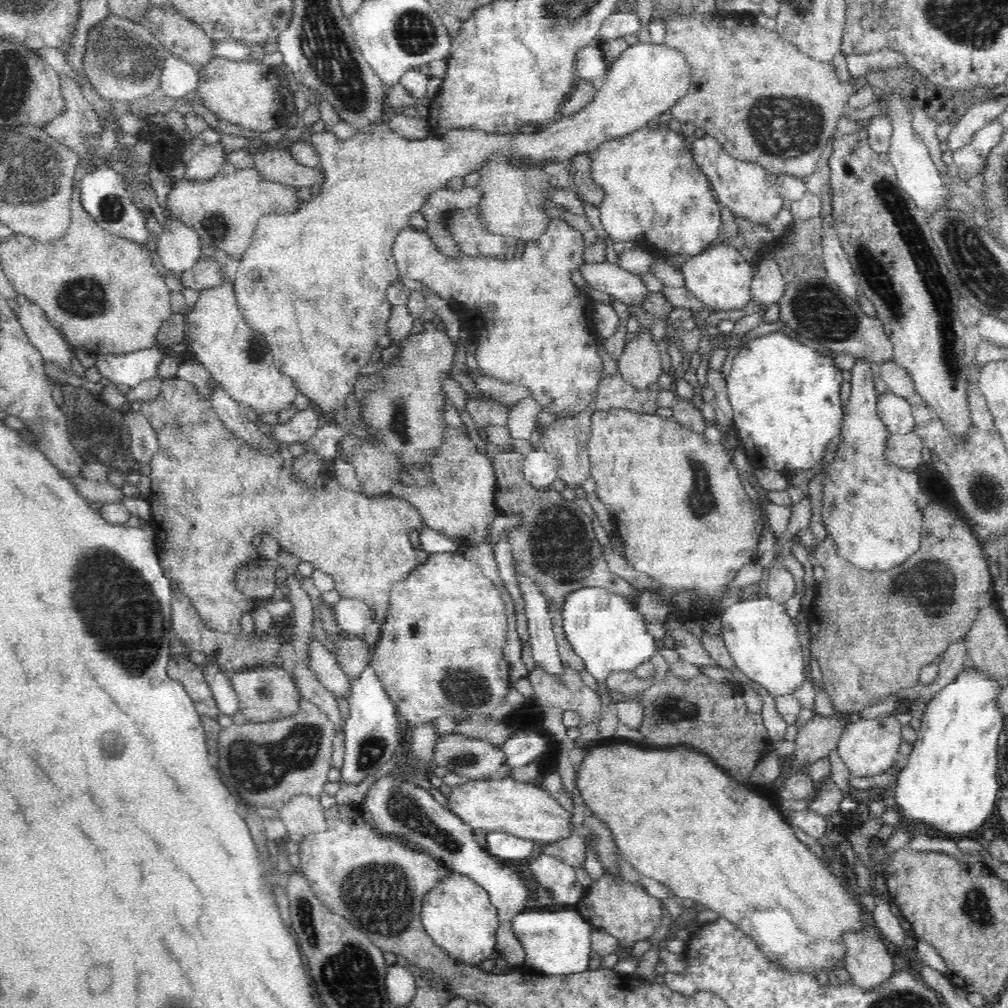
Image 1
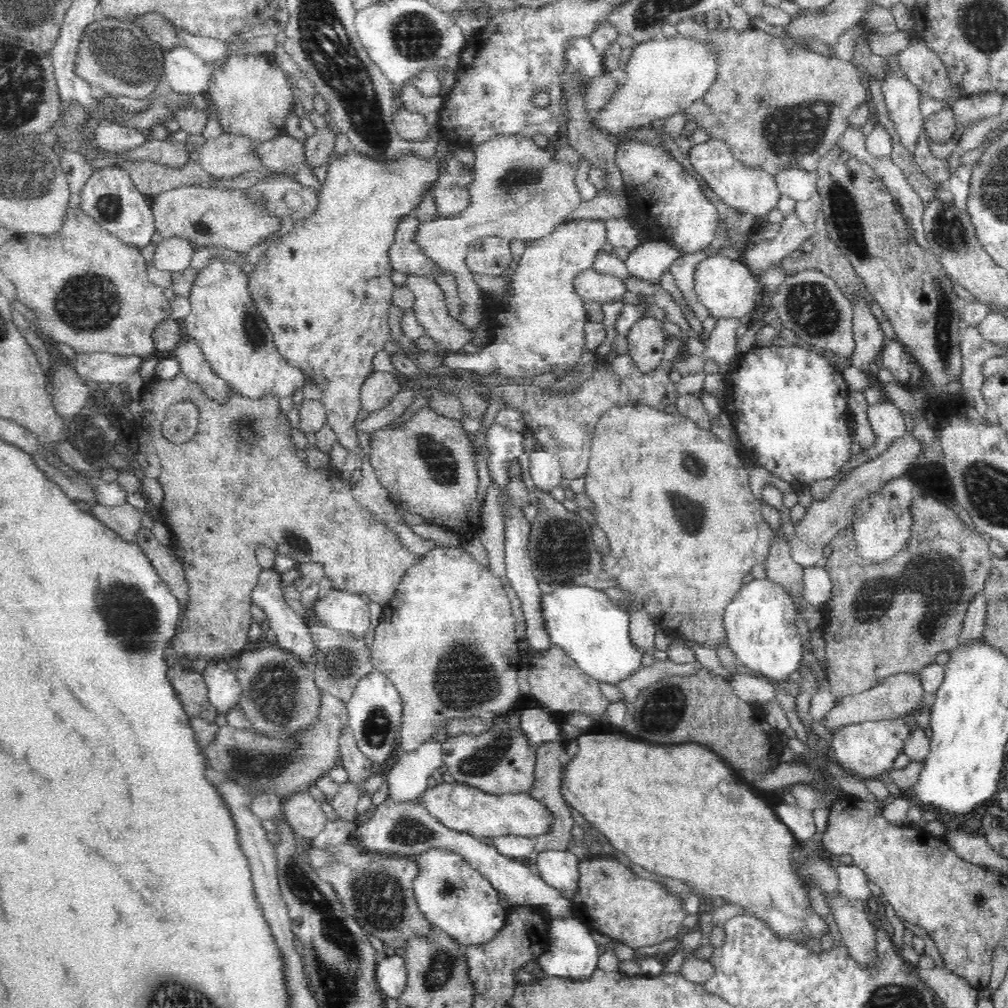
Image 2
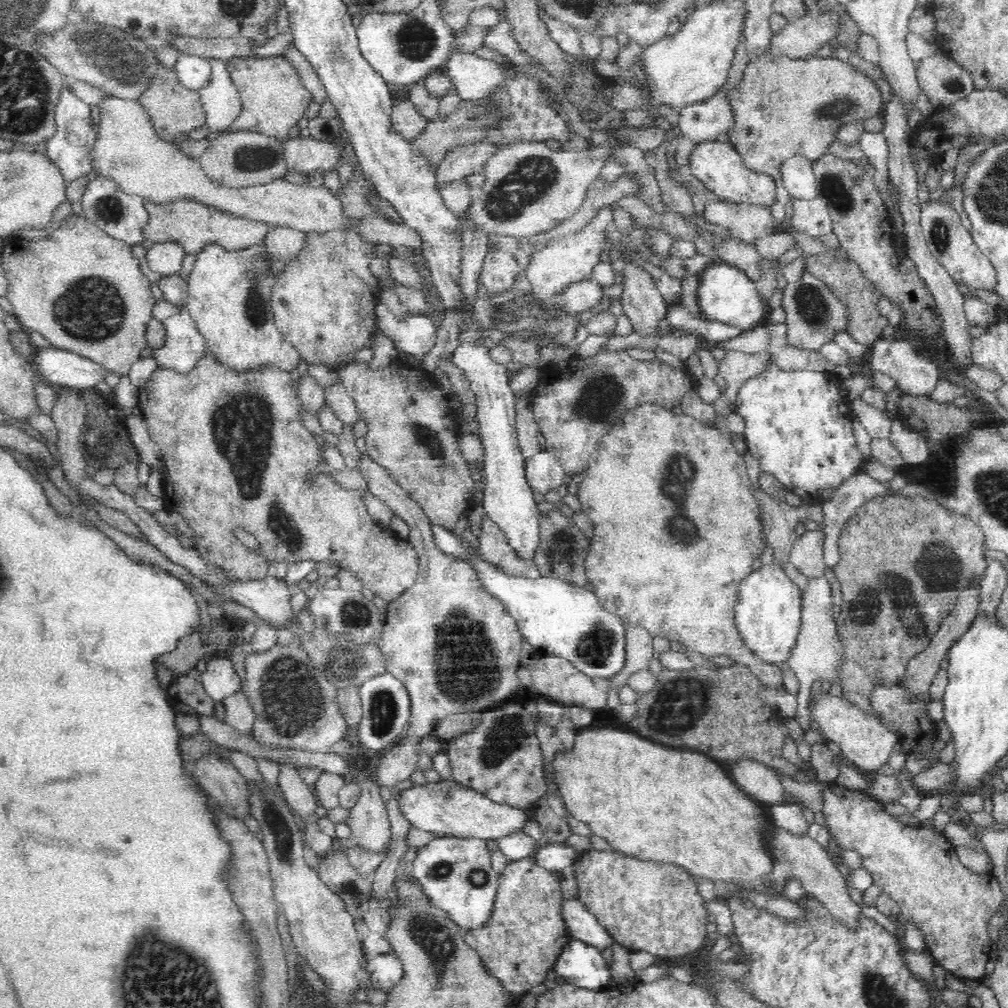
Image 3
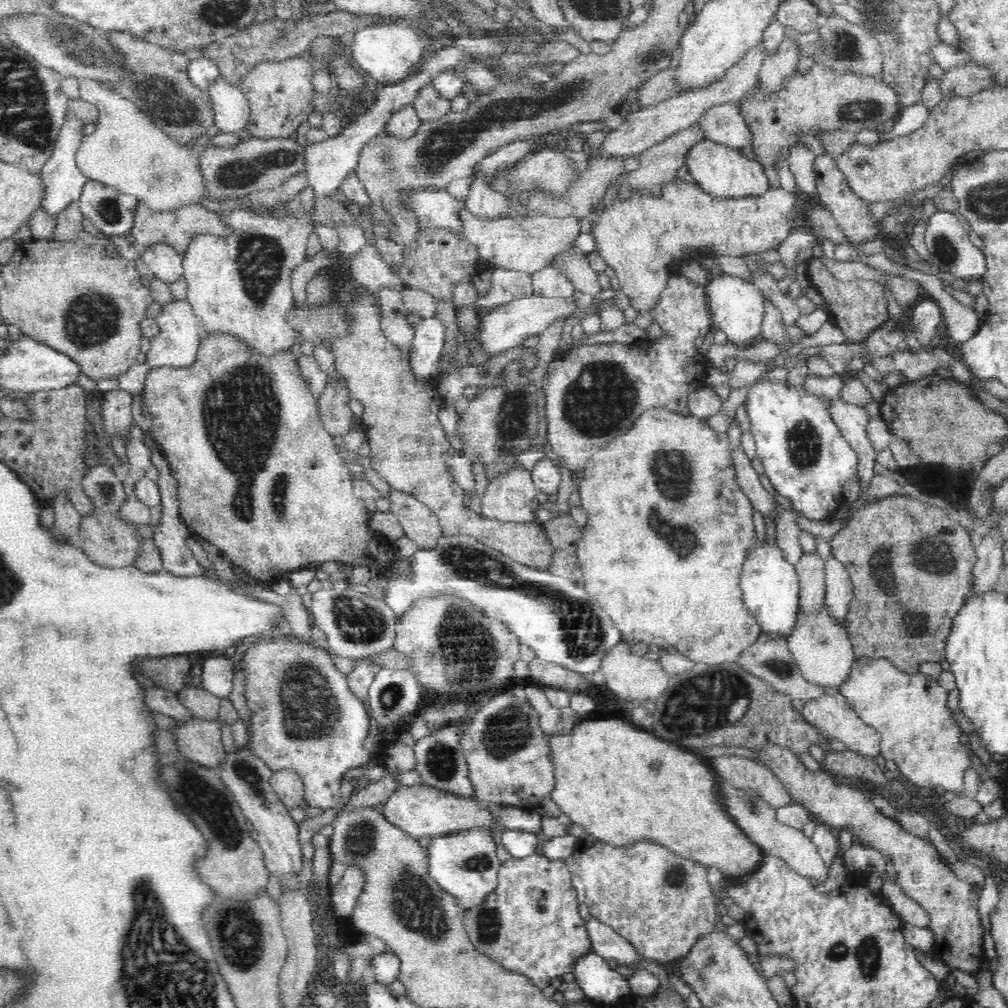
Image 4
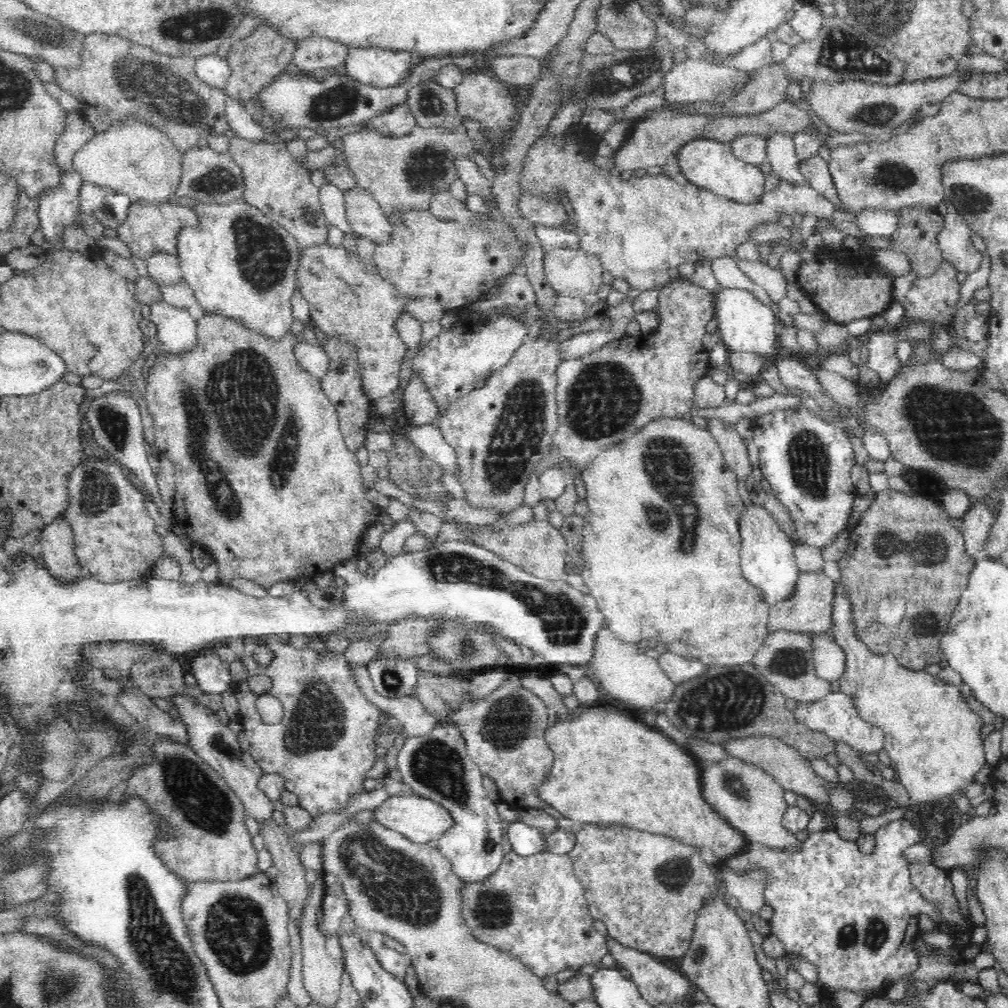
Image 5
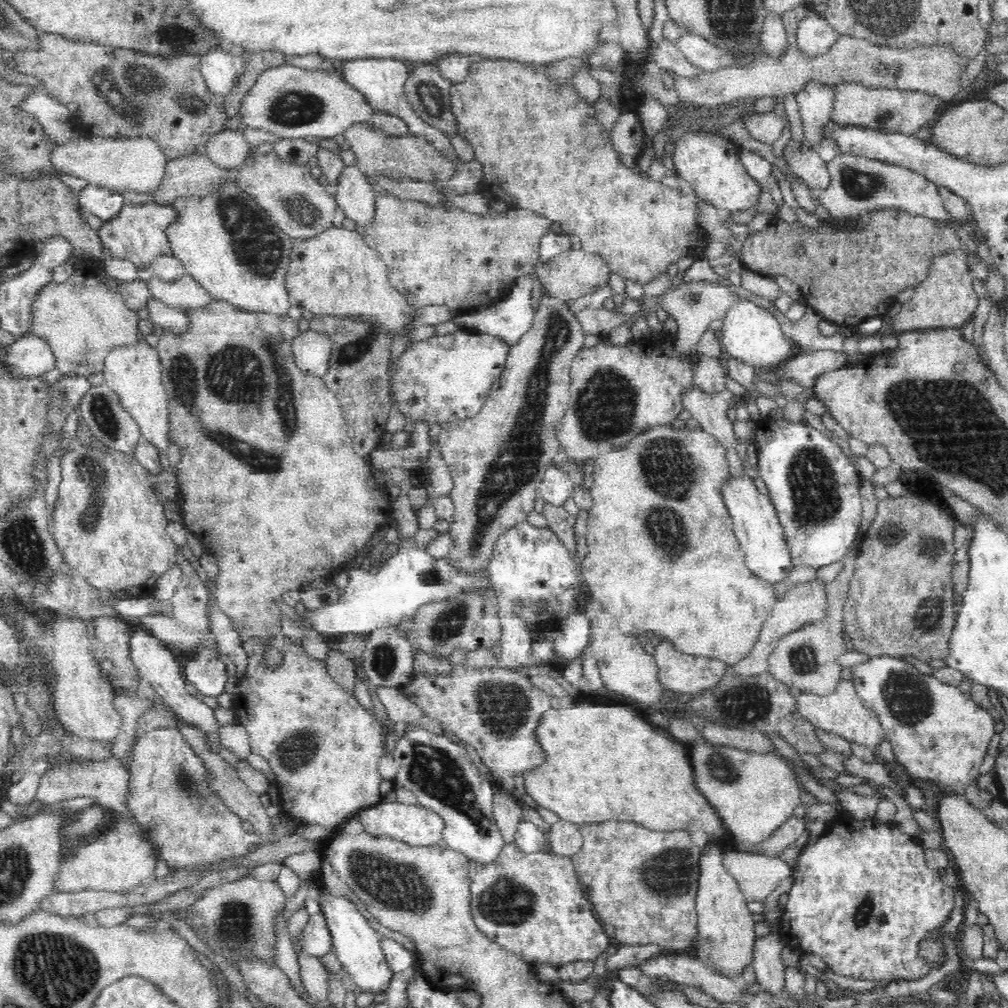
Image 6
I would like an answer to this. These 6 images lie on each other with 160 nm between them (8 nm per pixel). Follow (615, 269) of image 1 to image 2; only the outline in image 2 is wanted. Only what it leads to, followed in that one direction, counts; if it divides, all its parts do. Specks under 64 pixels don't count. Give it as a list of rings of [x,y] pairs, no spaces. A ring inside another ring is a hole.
[[[593,268],[578,274],[574,288],[582,300],[598,301],[601,304],[621,301],[622,296],[628,292],[622,278],[601,274]]]

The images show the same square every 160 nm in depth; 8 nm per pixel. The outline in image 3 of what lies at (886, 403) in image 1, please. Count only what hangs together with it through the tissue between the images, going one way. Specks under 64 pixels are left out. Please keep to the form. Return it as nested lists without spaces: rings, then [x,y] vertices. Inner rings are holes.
[[[861,396],[853,400],[851,412],[857,416],[872,439],[886,438],[892,432],[892,418],[882,409],[866,403]]]

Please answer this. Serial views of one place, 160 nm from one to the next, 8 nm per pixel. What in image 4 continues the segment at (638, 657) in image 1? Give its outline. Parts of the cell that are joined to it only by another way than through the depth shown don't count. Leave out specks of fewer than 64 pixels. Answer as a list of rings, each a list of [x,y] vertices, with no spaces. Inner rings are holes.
[[[466,534],[454,536],[442,536],[437,543],[437,548],[430,551],[417,551],[412,556],[412,576],[401,578],[395,574],[386,572],[388,584],[384,593],[384,602],[398,618],[406,614],[406,610],[416,602],[418,597],[426,595],[441,595],[442,593],[454,593],[472,602],[477,608],[481,608],[483,614],[508,623],[510,631],[520,639],[521,644],[526,644],[534,650],[536,656],[546,662],[553,662],[569,668],[580,674],[594,674],[602,670],[602,660],[608,656],[608,652],[623,642],[620,629],[614,625],[614,621],[600,607],[598,600],[581,587],[571,581],[547,570],[532,569],[518,561],[511,559],[506,554],[486,546],[476,538]]]

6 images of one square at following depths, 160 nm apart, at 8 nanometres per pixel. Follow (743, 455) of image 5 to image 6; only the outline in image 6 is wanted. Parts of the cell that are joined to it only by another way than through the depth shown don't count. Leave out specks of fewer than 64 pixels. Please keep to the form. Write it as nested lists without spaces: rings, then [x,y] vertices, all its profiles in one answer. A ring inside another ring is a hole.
[[[698,387],[684,394],[684,408],[699,422],[699,428],[711,434],[724,448],[738,448],[738,438],[732,427],[732,420],[728,418],[726,410],[734,407],[734,395],[728,389],[718,394],[704,394]]]

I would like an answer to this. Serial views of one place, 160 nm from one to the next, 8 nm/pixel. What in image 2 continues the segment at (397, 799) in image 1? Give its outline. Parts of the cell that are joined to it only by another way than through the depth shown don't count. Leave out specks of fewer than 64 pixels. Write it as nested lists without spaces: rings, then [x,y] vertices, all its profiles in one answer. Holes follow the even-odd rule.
[[[387,795],[384,802],[374,808],[374,814],[368,818],[368,822],[357,825],[354,834],[358,845],[364,850],[378,854],[416,856],[429,852],[432,848],[457,854],[470,865],[470,868],[489,880],[495,892],[504,898],[507,910],[514,906],[534,906],[546,909],[552,917],[572,911],[571,901],[566,900],[553,886],[546,884],[537,870],[525,866],[519,859],[500,854],[494,845],[480,842],[479,838],[468,831],[446,827],[438,817],[424,807],[420,797],[394,801]]]

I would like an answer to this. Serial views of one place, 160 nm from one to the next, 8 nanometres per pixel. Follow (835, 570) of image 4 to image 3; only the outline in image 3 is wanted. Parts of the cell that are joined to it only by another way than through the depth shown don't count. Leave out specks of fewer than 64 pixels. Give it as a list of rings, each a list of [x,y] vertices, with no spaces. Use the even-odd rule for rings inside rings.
[[[866,473],[848,479],[845,484],[834,488],[830,500],[823,503],[823,522],[826,541],[823,547],[823,561],[833,571],[839,561],[840,532],[844,523],[864,502],[889,494],[887,486],[874,483]]]

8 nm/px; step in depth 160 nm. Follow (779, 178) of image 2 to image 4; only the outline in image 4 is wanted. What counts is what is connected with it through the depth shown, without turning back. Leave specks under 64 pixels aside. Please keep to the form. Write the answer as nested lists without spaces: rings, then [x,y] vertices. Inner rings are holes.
[[[804,143],[790,148],[787,165],[794,176],[799,194],[817,200],[817,184],[815,179],[814,161],[817,156]]]

